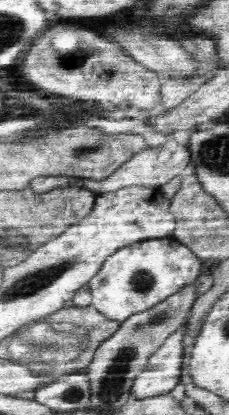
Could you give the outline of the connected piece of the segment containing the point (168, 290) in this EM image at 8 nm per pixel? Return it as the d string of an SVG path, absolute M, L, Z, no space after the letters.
M173 235L160 238L145 238L115 250L104 259L98 272L88 281L92 293L92 304L108 318L123 322L134 313L141 313L152 308L167 297L175 296L185 285L193 283L201 273L202 261L189 246L177 240Z

